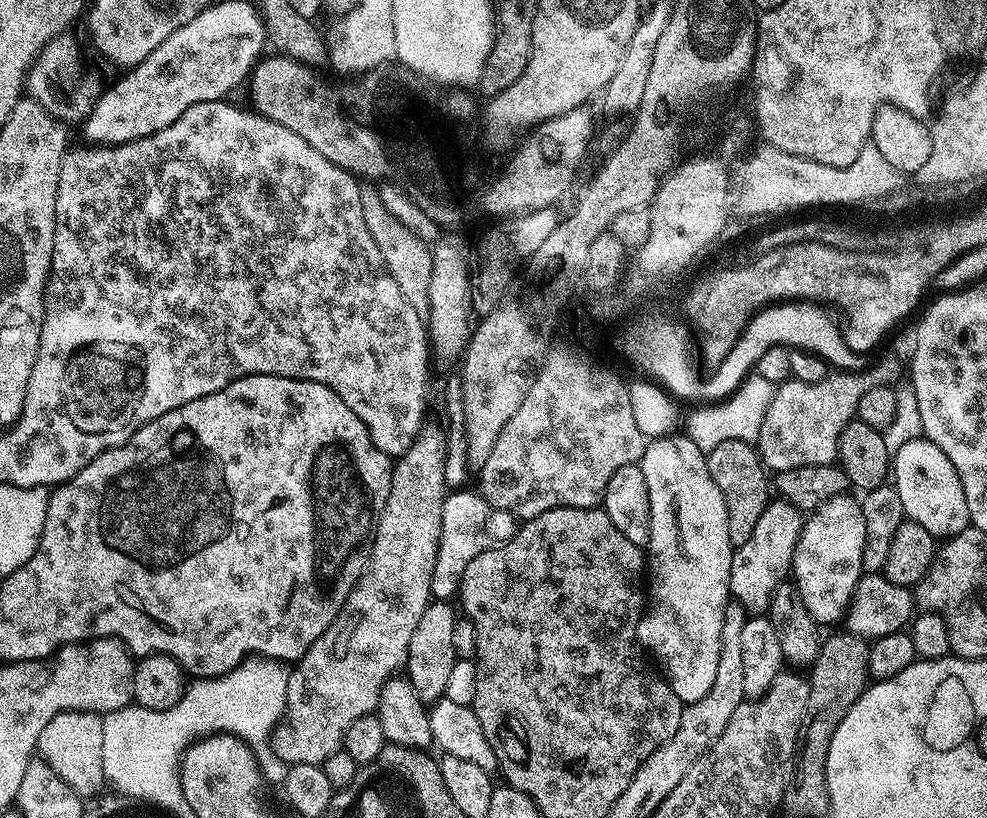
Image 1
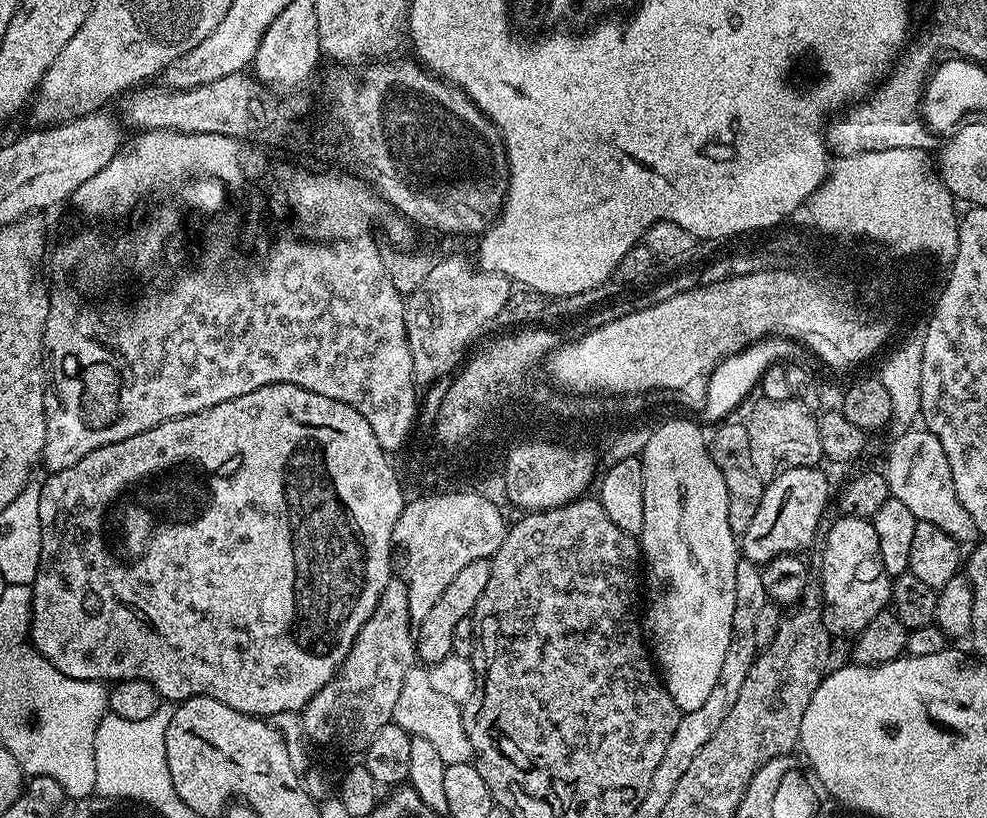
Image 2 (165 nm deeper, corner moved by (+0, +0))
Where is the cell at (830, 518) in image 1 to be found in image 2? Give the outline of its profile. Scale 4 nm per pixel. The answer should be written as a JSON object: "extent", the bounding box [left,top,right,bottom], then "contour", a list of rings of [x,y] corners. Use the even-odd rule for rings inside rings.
{"extent":[820,515,892,638],"contour":[[[837,515],[837,520],[823,533],[824,549],[820,552],[820,581],[824,625],[833,638],[855,638],[878,613],[889,607],[892,580],[882,566],[878,554],[878,534],[874,534],[871,519]]]}

